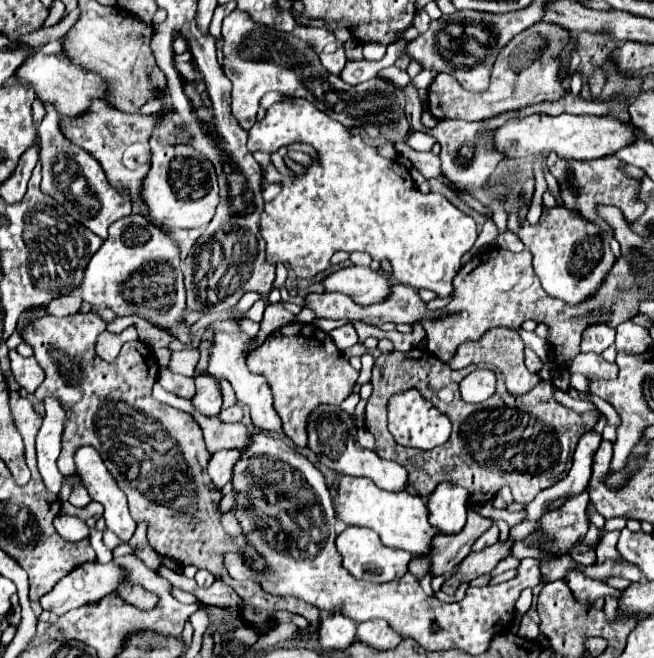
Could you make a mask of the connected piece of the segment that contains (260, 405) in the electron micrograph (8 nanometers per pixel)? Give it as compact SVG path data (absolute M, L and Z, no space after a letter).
M219 320L219 322L213 322L213 354L211 354L211 364L209 364L209 372L215 374L215 376L225 376L235 394L237 394L237 402L247 406L249 408L249 414L251 414L251 422L253 426L265 430L265 432L271 432L271 434L281 434L283 428L281 428L281 418L277 416L275 408L273 408L273 396L271 396L271 390L267 386L267 382L263 378L259 378L259 374L251 374L245 366L245 346L247 342L251 340L251 336L247 334L241 334L239 332L239 326L235 320Z

